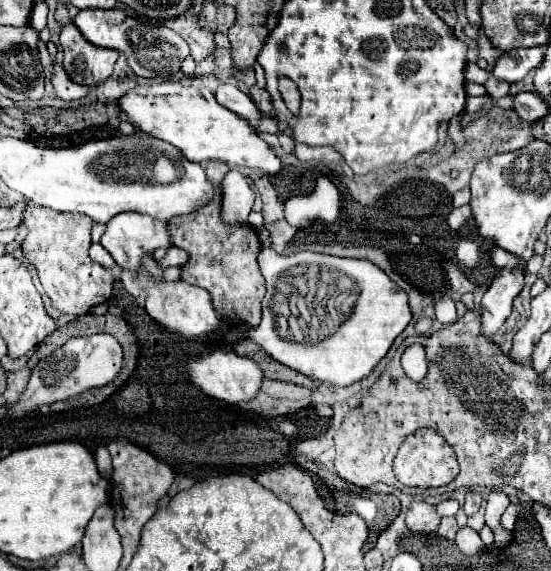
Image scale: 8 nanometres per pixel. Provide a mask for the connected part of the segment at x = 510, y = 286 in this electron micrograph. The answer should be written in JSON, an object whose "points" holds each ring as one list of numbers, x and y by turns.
{"points":[[501,269,481,301,481,335,491,339,497,329,507,321,513,299,523,289,521,269]]}

